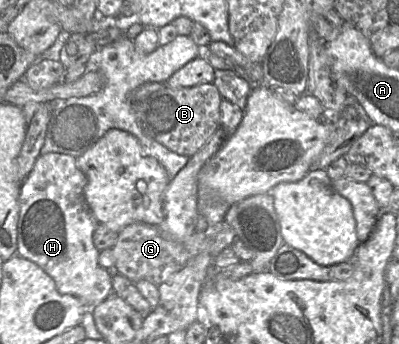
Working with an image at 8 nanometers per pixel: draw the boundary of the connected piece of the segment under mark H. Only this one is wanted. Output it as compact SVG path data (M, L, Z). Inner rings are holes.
M54 152L38 156L20 188L16 254L44 270L54 280L59 293L73 295L91 309L110 296L113 289L112 271L99 265L99 251L92 241L98 221L85 201L85 184L86 178L77 167L75 157Z

